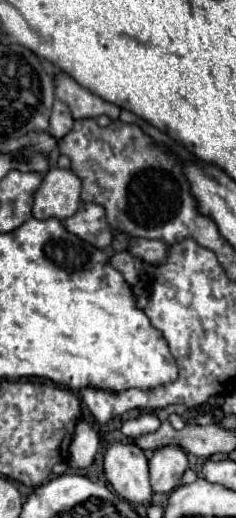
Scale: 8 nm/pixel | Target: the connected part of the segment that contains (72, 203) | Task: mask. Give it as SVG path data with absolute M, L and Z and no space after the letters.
M52 168L36 192L32 216L66 220L80 208L80 192L80 178L70 168Z

